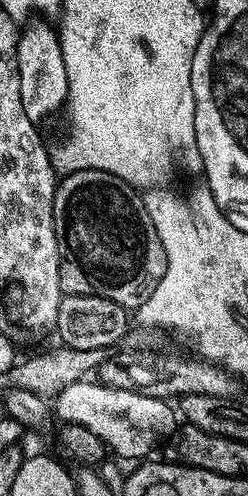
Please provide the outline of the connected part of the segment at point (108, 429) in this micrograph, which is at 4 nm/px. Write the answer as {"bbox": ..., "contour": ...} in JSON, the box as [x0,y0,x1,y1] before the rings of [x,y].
{"bbox":[54,380,177,460],"contour":[[[81,380],[70,384],[63,392],[56,395],[54,399],[54,414],[57,414],[61,418],[59,420],[61,423],[69,426],[81,426],[92,432],[98,440],[104,442],[105,447],[111,453],[113,450],[118,457],[140,458],[136,460],[144,460],[151,455],[148,453],[156,445],[159,447],[177,429],[177,411],[173,407],[171,410],[168,406],[171,405],[162,398],[151,398],[150,396],[142,396],[138,392],[126,392],[125,390],[118,390],[116,388],[106,388],[95,380]]]}

